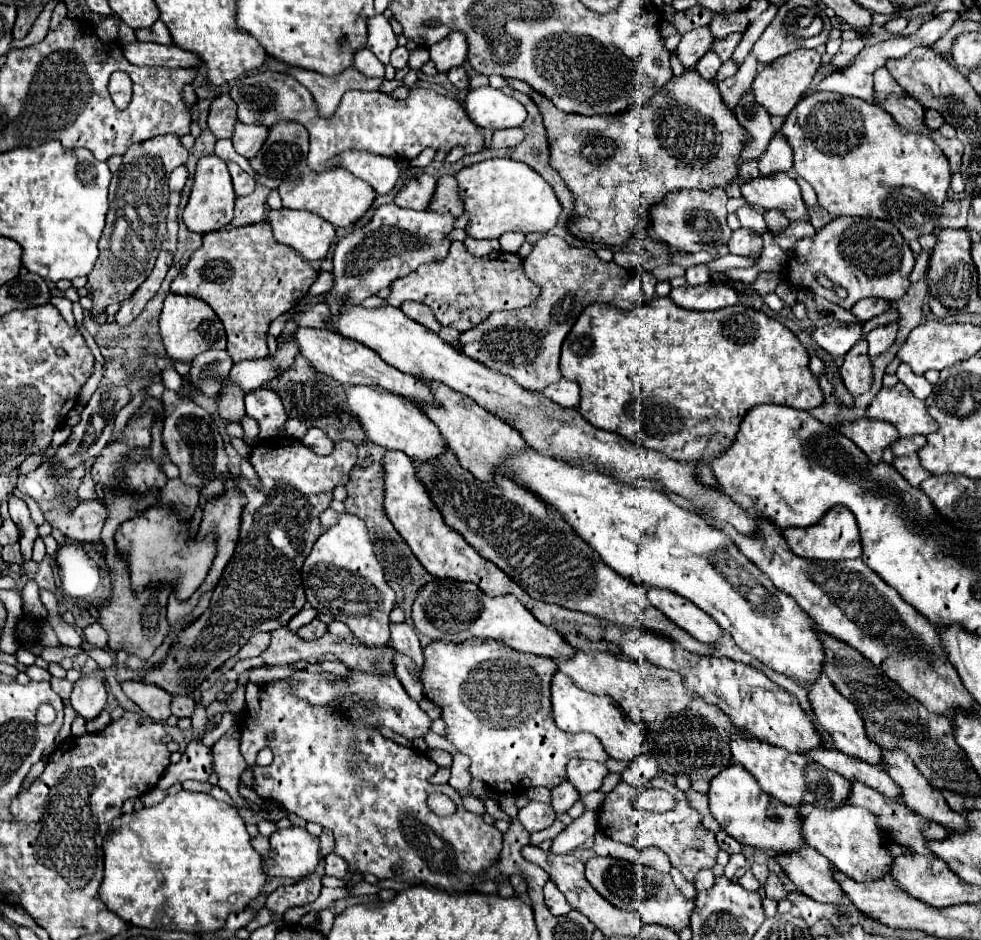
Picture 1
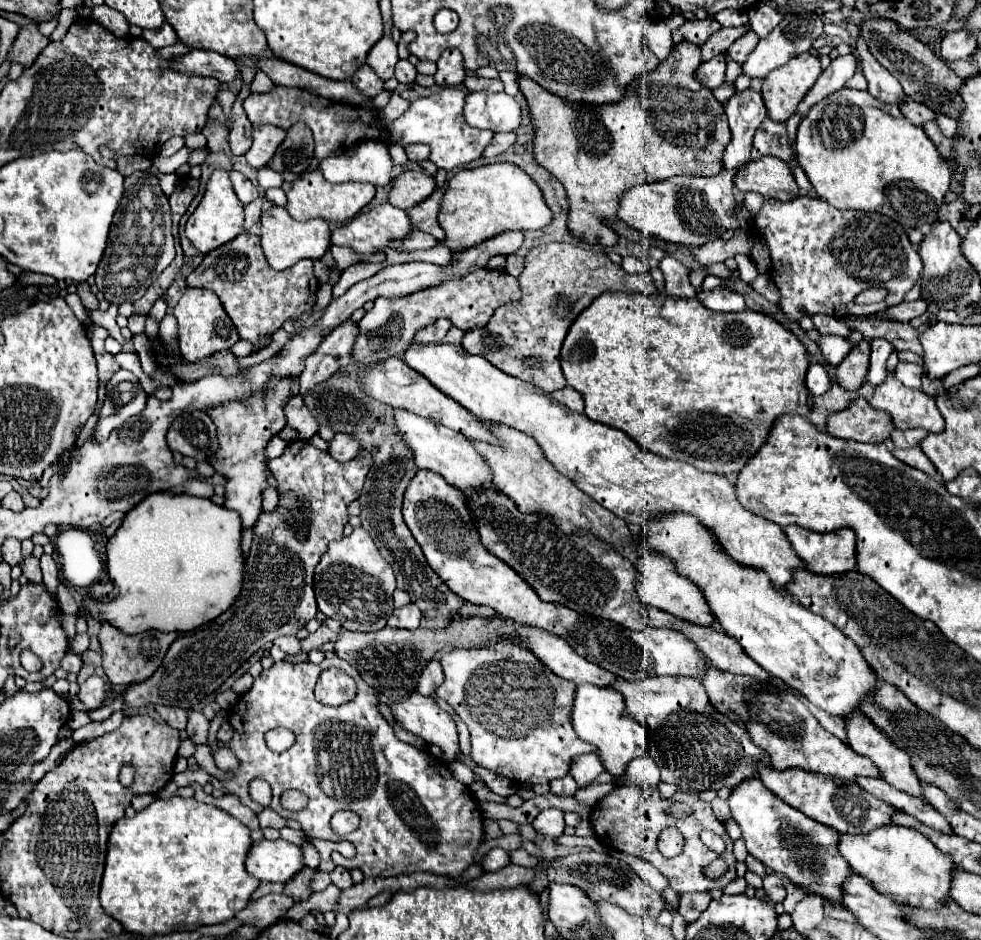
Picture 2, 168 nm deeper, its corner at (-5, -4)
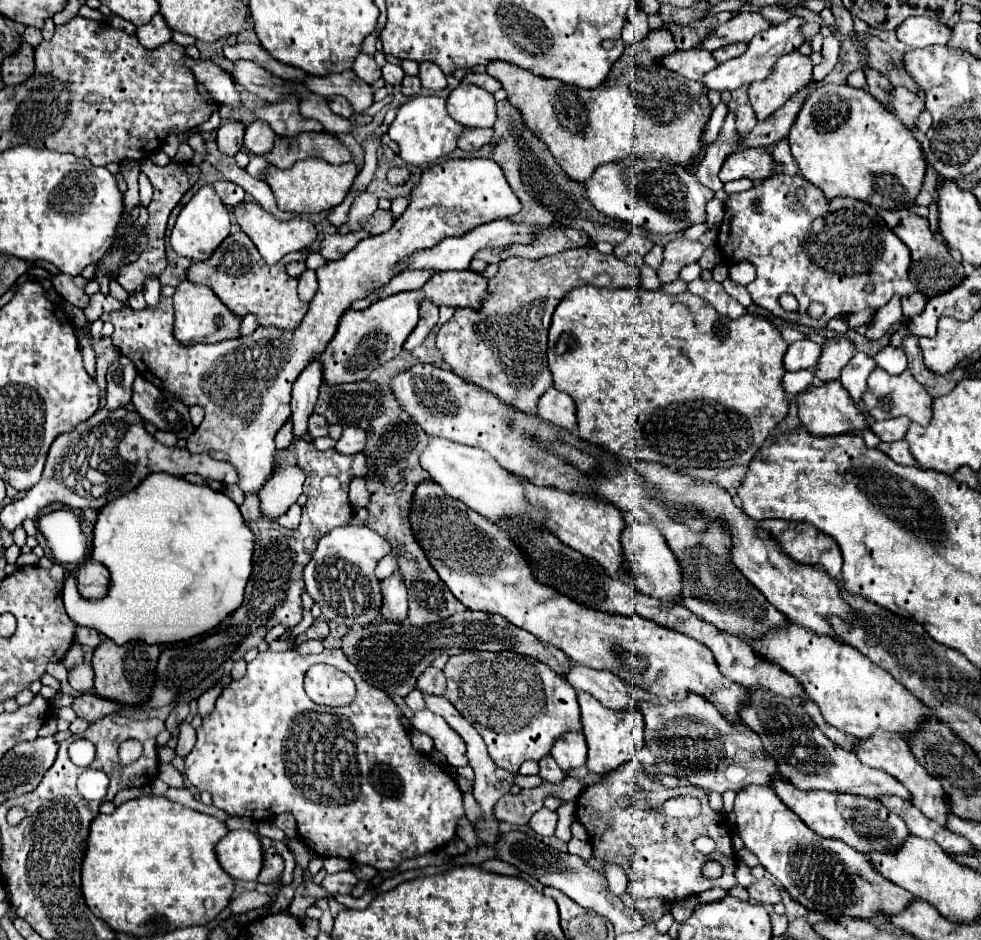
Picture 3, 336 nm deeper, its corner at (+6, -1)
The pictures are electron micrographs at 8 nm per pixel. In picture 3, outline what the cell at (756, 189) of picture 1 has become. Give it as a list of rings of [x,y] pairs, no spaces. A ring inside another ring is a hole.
[[[744,148],[732,152],[720,168],[720,180],[730,182],[738,178],[762,180],[774,172],[774,158],[766,148]]]

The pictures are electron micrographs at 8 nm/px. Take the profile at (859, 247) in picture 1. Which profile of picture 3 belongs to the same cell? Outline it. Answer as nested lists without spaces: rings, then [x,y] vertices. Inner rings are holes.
[[[772,174],[770,178],[762,180],[746,192],[728,194],[724,220],[718,230],[718,248],[730,264],[738,264],[742,260],[754,264],[756,278],[754,282],[750,282],[750,286],[746,286],[746,290],[750,292],[752,302],[756,306],[770,310],[774,316],[782,320],[802,324],[808,328],[826,328],[828,320],[836,316],[854,314],[866,308],[878,310],[886,302],[890,302],[894,294],[904,296],[916,290],[908,276],[910,252],[906,250],[906,244],[884,224],[876,208],[854,198],[828,200],[824,198],[820,188],[806,182],[802,176]],[[868,284],[874,286],[872,292],[864,290]],[[782,294],[792,294],[798,300],[800,308],[796,312],[786,312],[778,302]],[[814,300],[826,306],[826,314],[820,320],[812,320],[806,314],[810,302]]]

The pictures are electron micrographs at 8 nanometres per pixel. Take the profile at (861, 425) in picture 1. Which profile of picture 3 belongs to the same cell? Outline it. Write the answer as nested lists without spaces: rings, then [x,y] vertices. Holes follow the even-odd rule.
[[[838,380],[826,382],[822,386],[810,386],[806,392],[798,394],[798,416],[804,428],[814,436],[834,436],[834,434],[846,434],[854,428],[868,428],[866,416],[860,414],[860,410],[850,402],[850,396],[846,394],[844,386]]]

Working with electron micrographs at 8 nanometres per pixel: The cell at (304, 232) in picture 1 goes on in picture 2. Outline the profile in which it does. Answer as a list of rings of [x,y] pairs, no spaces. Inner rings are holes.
[[[271,207],[261,215],[261,245],[265,257],[273,269],[287,269],[297,261],[305,259],[321,259],[325,251],[331,247],[331,231],[325,219],[311,219],[311,221],[295,221],[287,209]]]

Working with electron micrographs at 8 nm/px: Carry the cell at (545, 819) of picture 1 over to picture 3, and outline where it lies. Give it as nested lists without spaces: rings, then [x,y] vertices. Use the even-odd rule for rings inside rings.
[[[542,808],[542,810],[538,810],[538,812],[530,818],[528,826],[530,826],[536,834],[540,834],[540,836],[552,836],[552,834],[554,834],[554,828],[556,828],[556,820],[558,820],[556,812],[552,812],[552,810],[548,810],[548,808]]]

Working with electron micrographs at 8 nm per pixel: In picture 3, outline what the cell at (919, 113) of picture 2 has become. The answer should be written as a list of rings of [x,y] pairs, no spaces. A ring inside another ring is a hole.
[[[864,64],[862,70],[864,70],[866,80],[868,80],[868,92],[884,104],[890,102],[890,86],[892,86],[890,80],[886,76],[882,76],[878,70],[874,70],[872,66],[868,66],[868,64]]]

